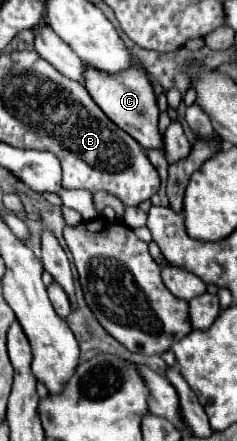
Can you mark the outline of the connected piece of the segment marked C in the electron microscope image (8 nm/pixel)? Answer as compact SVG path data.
M131 67L121 75L105 75L95 69L85 71L85 87L93 101L103 109L103 113L125 133L129 133L143 149L163 149L163 135L159 131L159 109L157 99L149 81L149 73L141 67Z

